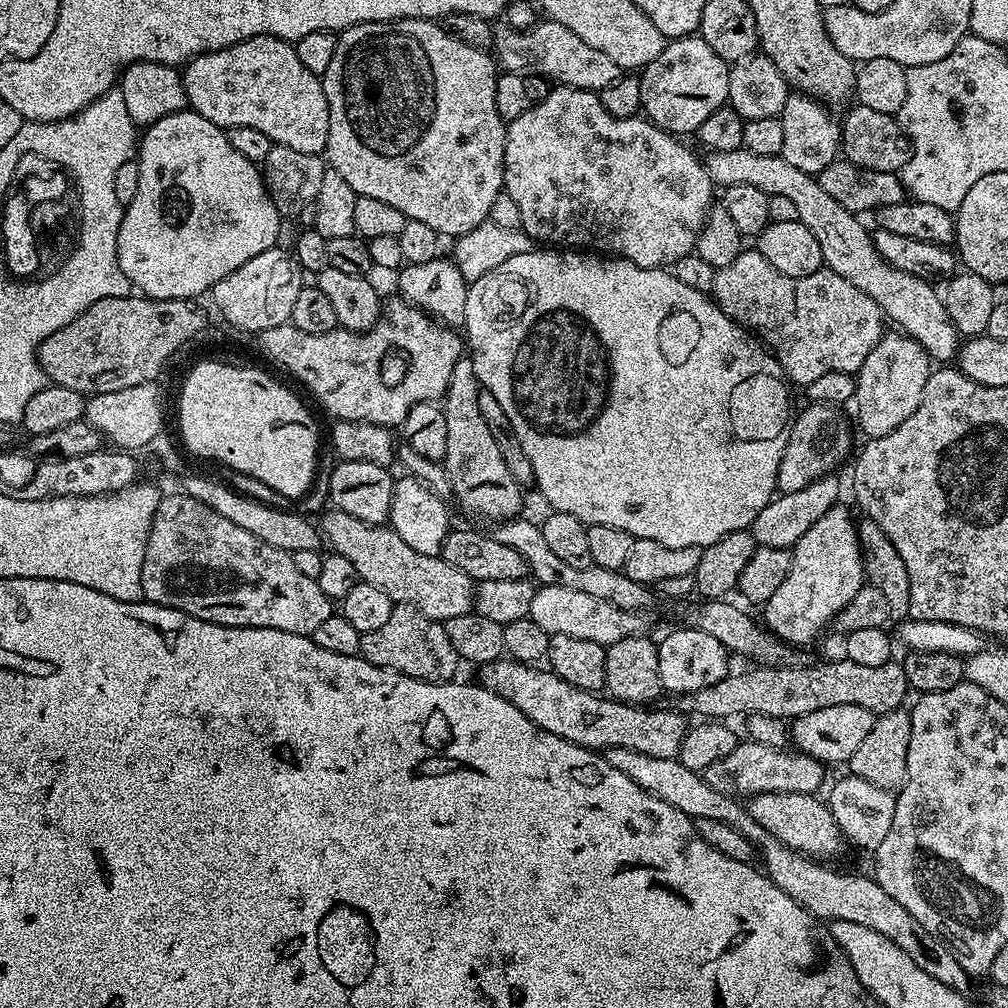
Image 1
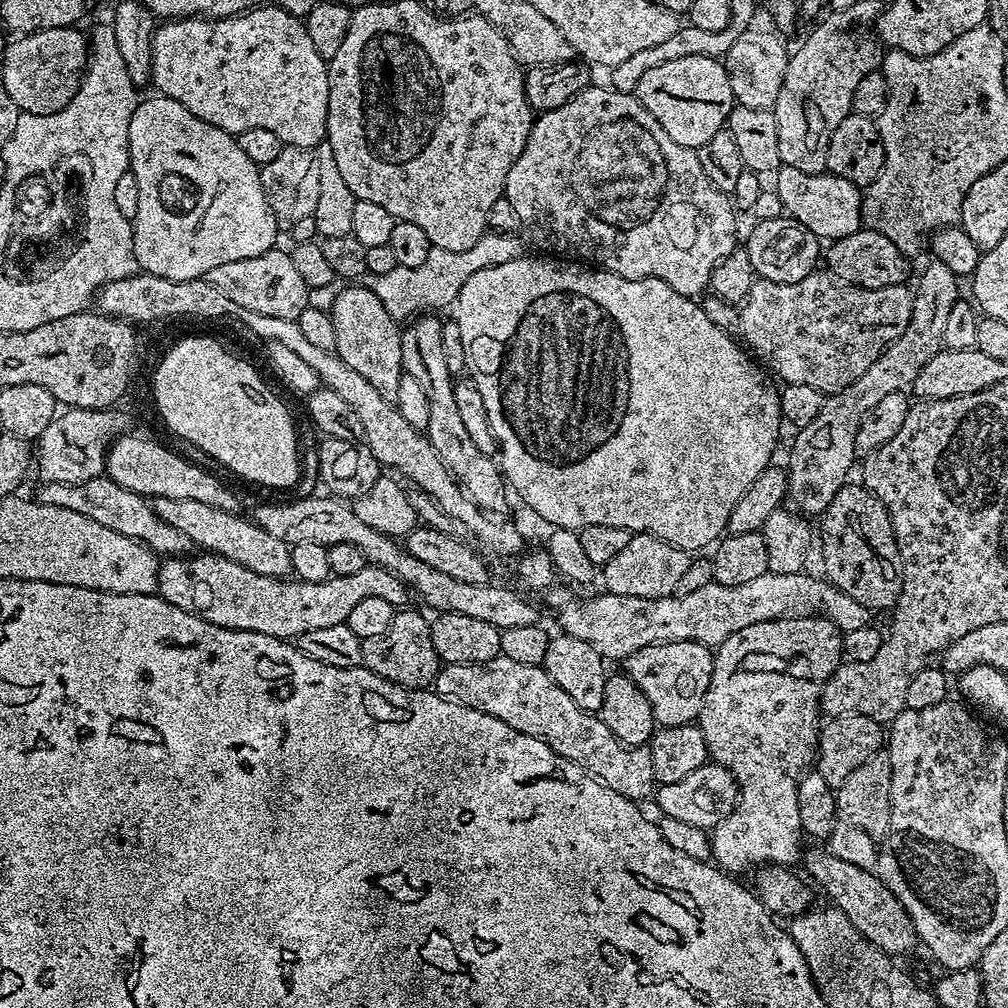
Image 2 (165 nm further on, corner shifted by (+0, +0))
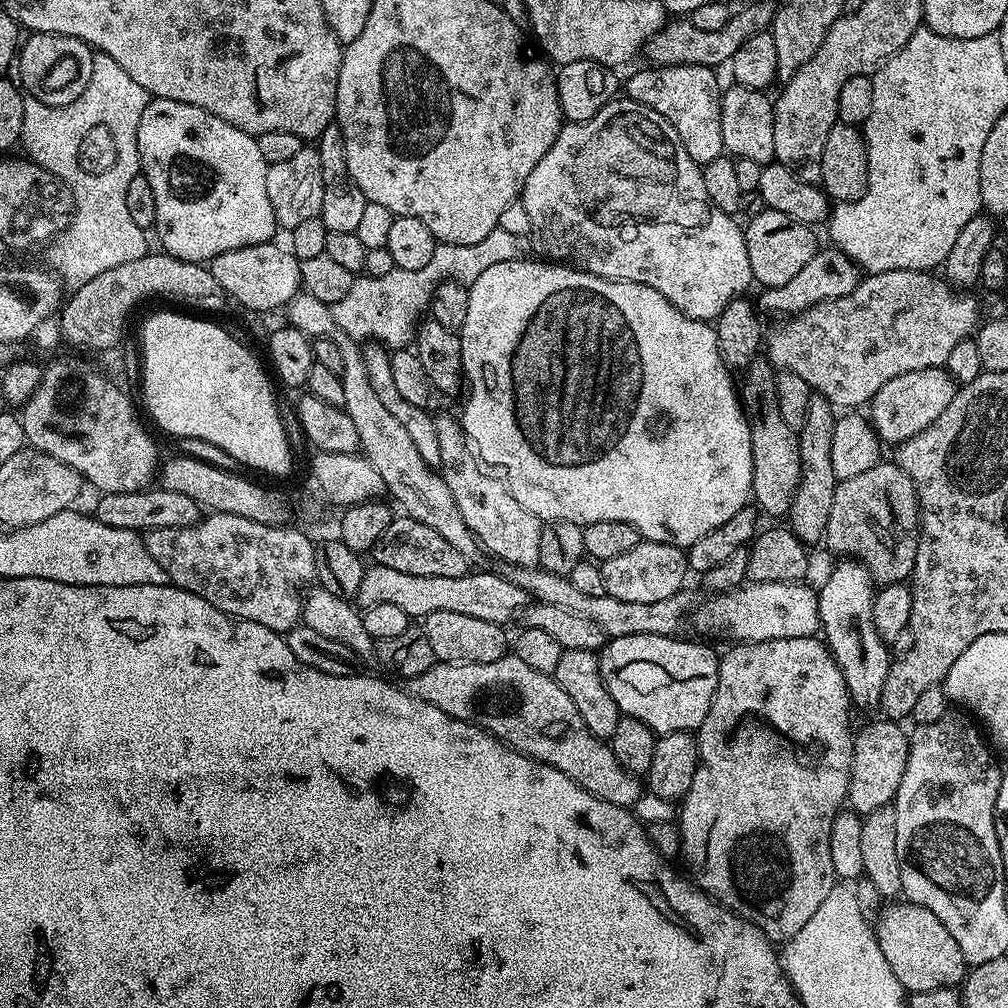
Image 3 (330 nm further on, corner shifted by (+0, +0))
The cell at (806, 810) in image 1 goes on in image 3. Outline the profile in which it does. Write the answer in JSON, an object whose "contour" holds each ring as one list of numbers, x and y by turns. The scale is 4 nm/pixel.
{"contour":[[900,902,889,903,892,905,888,904,876,917,874,937,900,985,909,993,959,985,966,975,966,961,946,926,922,906,911,902,896,903]]}

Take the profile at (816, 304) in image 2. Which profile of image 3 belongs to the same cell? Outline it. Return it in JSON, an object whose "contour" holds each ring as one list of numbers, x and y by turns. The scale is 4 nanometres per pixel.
{"contour":[[890,270,865,275,850,294,837,300,827,300,825,304,815,304,799,316,781,323,784,325,769,340,767,337,766,356,774,369,798,374,813,393,824,396,833,408,859,409,859,404,867,405,872,396,878,394,890,378,898,378,898,374,944,368,954,346,975,333,981,319,975,298,937,276,928,270]]}

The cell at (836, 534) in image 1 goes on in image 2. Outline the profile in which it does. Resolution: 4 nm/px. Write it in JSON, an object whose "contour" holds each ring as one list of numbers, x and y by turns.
{"contour":[[793,614,783,616,777,620,767,620,766,622,754,622,750,626,745,626,743,630,738,630,738,634,730,634,715,649,712,657,712,673,710,674,710,686,706,690,706,698,702,702,702,710,698,717,698,723,702,734,706,738,708,755,715,763,723,768,728,768,736,777,738,783,738,799,736,809,722,822,718,822,711,829,712,838,712,860,719,867,729,874,741,874,749,868,755,869,757,866,766,864,782,864,785,866,795,865,795,860,800,856,800,843,806,840,806,833,803,828,802,818,799,814,799,784,801,777,813,767,818,756,820,747,820,730,822,727,822,709,820,706,820,695,824,693,826,682,834,674,834,670,842,663,842,653,844,652,844,638,839,628,833,620,829,620,820,614]]}

